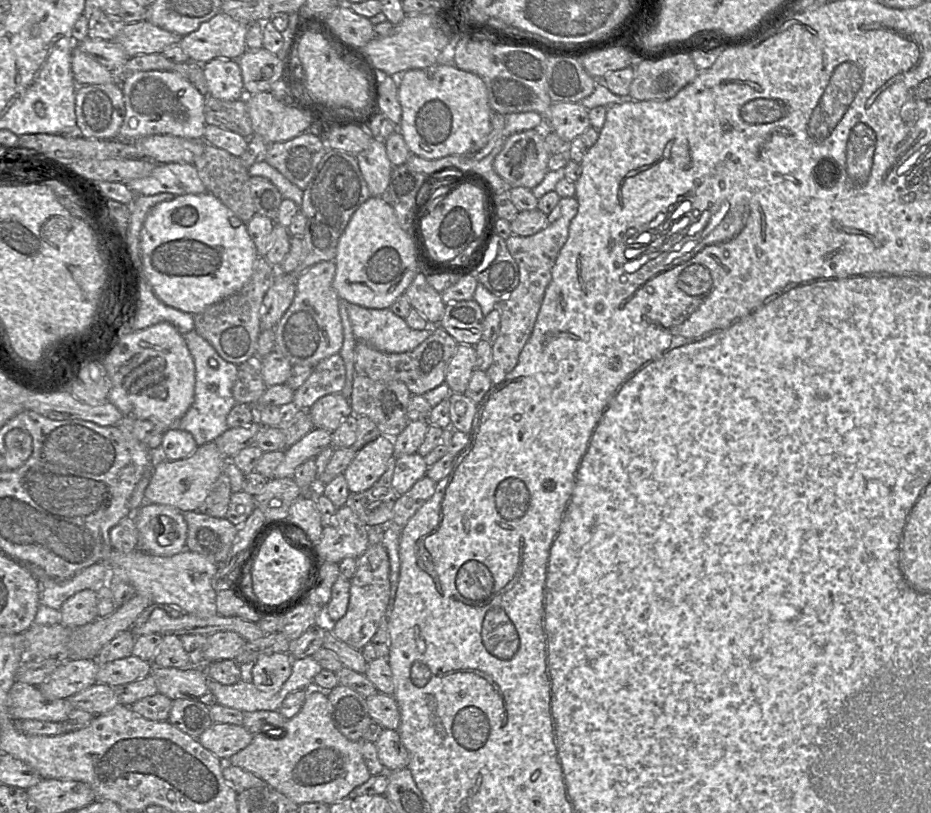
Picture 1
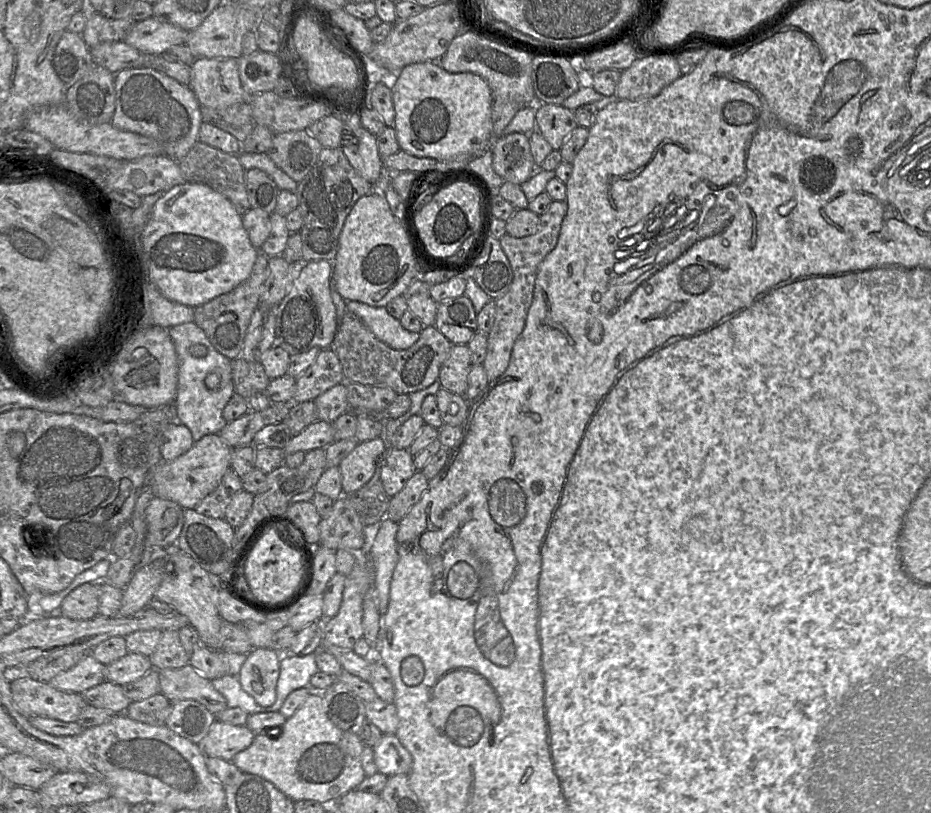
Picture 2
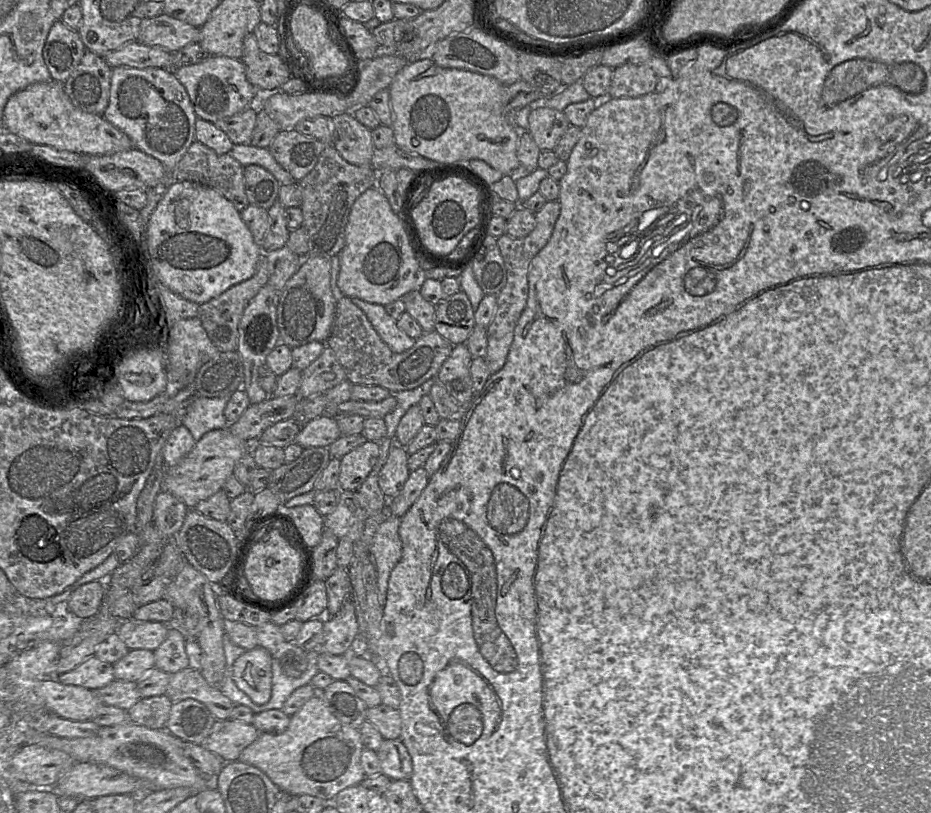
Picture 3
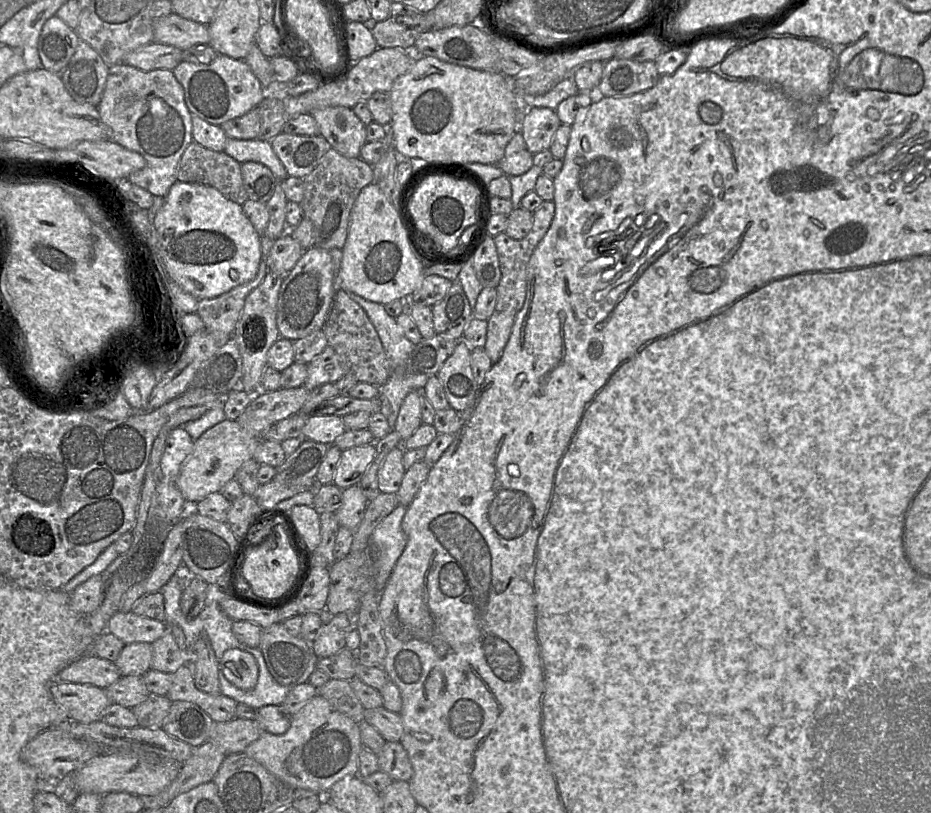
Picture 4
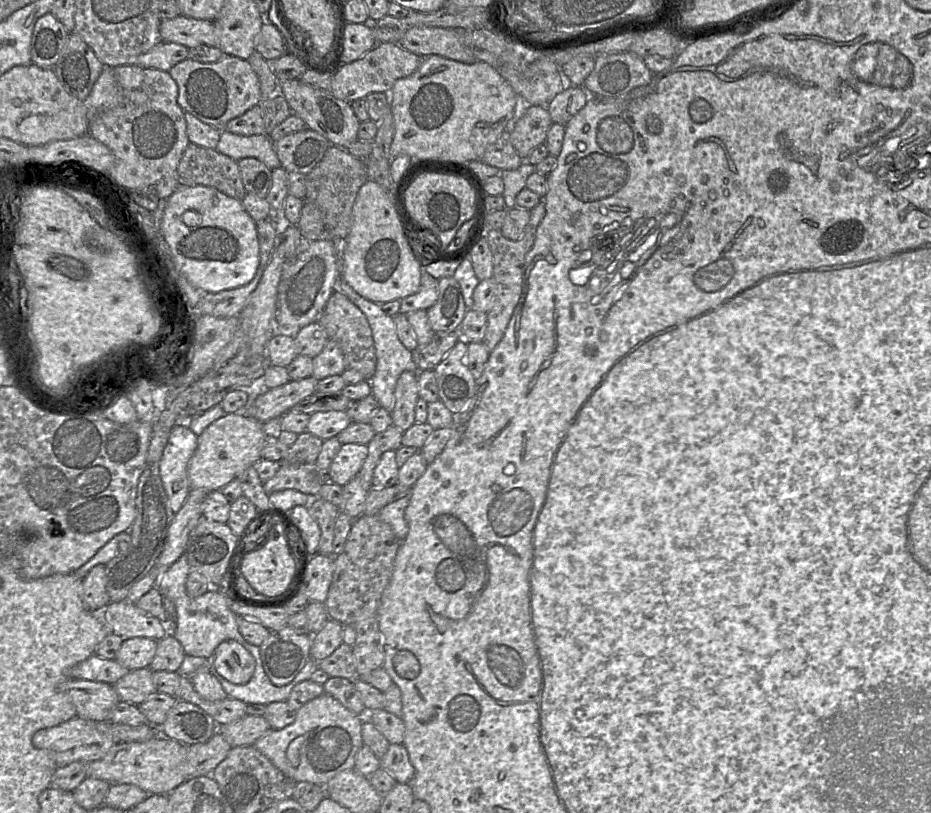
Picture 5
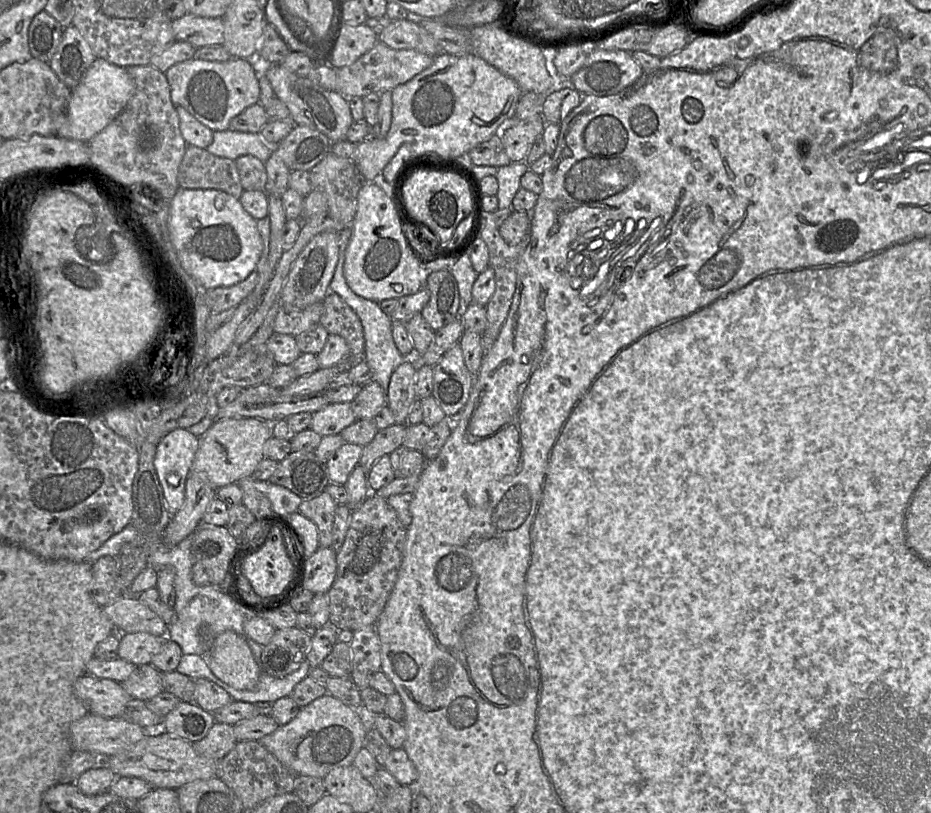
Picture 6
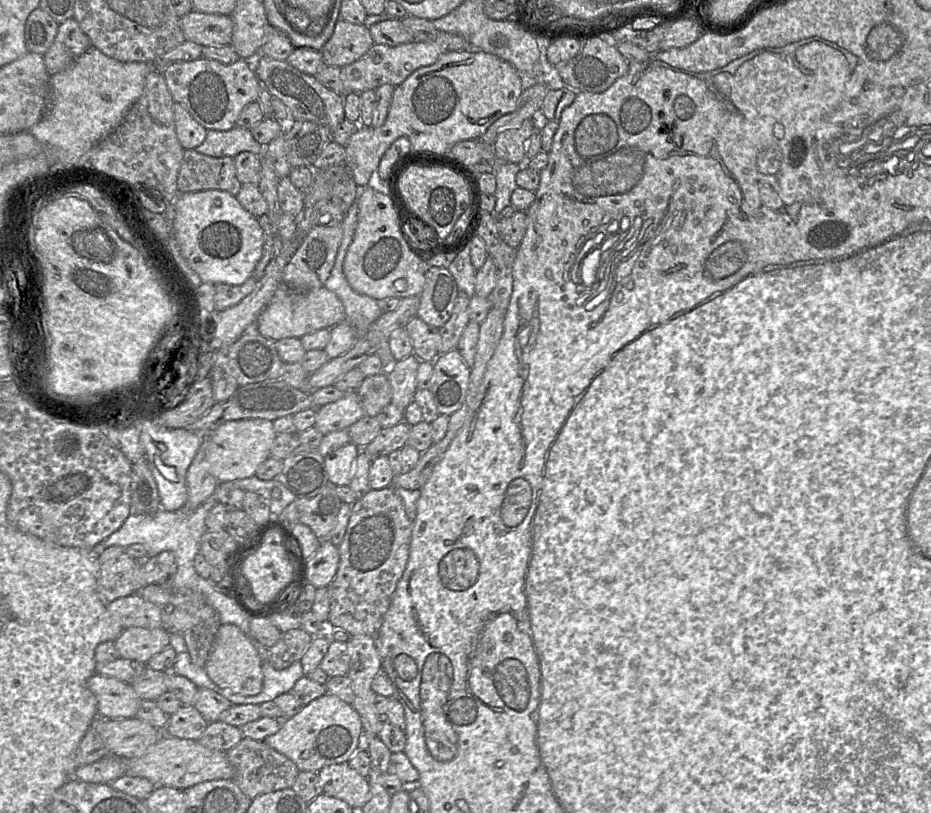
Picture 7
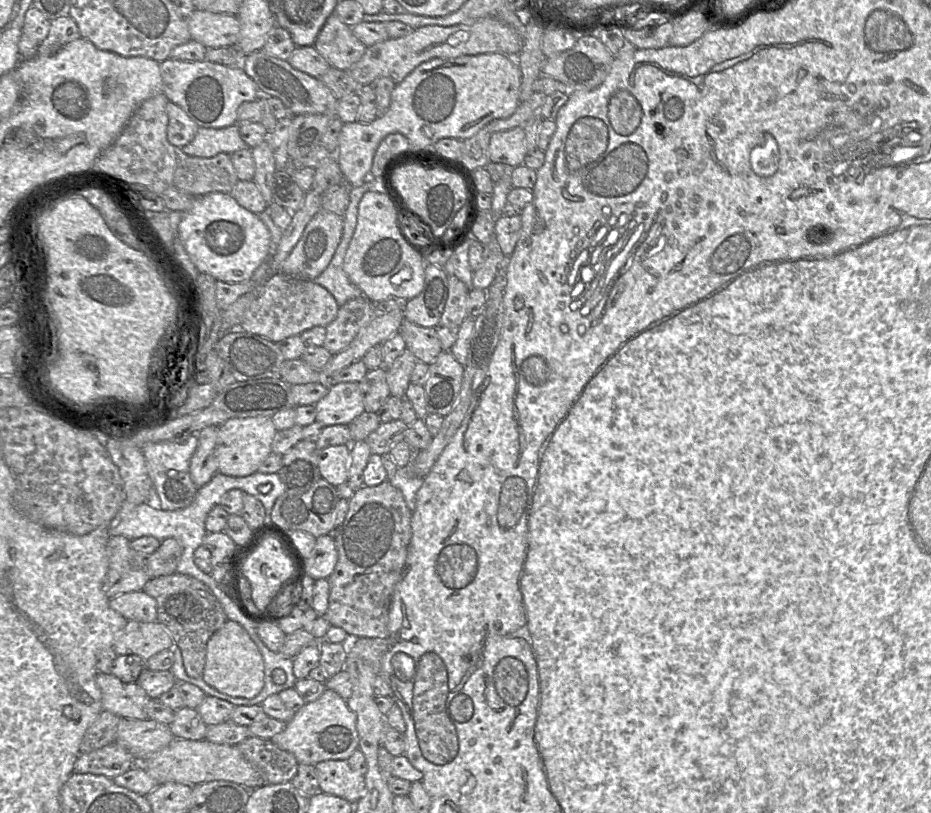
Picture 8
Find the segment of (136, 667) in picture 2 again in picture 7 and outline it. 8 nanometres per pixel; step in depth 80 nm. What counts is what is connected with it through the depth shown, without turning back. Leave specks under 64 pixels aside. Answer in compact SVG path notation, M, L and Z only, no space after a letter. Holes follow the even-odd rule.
M129 627L116 638L115 647L121 658L146 663L170 645L170 634L162 627Z

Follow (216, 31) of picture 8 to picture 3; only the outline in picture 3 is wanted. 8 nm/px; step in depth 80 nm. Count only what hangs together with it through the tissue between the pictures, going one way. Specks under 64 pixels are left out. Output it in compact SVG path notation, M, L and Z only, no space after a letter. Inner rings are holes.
M161 14L142 20L137 42L157 46L172 53L190 43L198 43L199 36L200 28Z

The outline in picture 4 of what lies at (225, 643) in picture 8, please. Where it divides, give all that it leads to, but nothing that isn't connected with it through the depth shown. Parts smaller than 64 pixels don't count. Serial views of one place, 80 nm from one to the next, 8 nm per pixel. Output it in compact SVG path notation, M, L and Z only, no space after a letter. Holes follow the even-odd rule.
M231 648L219 661L219 670L226 679L242 690L253 689L258 681L258 665L249 652Z

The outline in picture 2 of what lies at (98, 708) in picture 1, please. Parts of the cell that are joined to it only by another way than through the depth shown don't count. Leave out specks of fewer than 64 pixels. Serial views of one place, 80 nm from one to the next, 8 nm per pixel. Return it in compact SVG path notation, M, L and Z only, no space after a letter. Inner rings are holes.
M106 680L81 693L81 696L87 705L109 710L115 714L125 713L131 703L122 686Z

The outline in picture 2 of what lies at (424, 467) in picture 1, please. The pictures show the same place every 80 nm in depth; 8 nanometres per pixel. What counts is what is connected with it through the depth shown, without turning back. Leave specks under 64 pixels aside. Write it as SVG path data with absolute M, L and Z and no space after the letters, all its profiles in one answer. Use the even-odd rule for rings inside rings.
M388 447L386 459L379 460L381 480L385 491L391 497L399 493L407 481L417 471L413 463L413 455L408 449Z

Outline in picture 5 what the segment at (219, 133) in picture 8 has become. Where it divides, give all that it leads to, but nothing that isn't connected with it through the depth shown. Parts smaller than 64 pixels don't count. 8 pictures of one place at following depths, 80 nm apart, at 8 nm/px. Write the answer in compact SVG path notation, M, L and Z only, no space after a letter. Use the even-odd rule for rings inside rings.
M223 130L215 149L236 161L251 157L258 159L271 170L281 166L274 142L266 134L244 136Z

